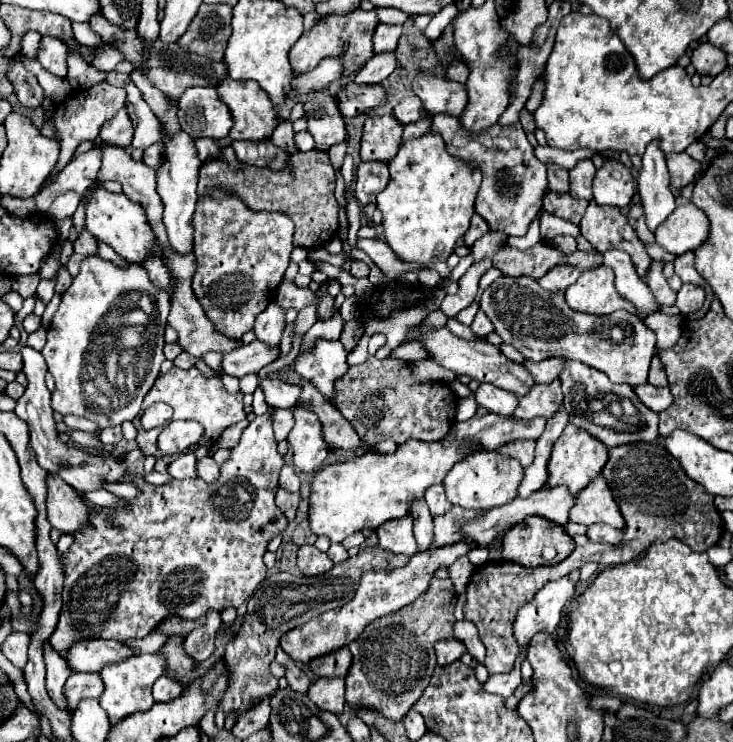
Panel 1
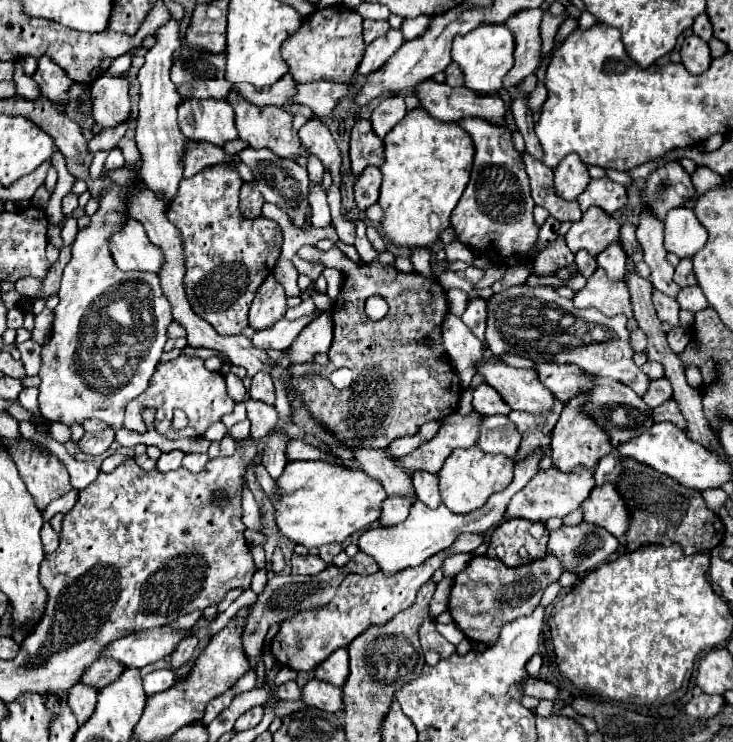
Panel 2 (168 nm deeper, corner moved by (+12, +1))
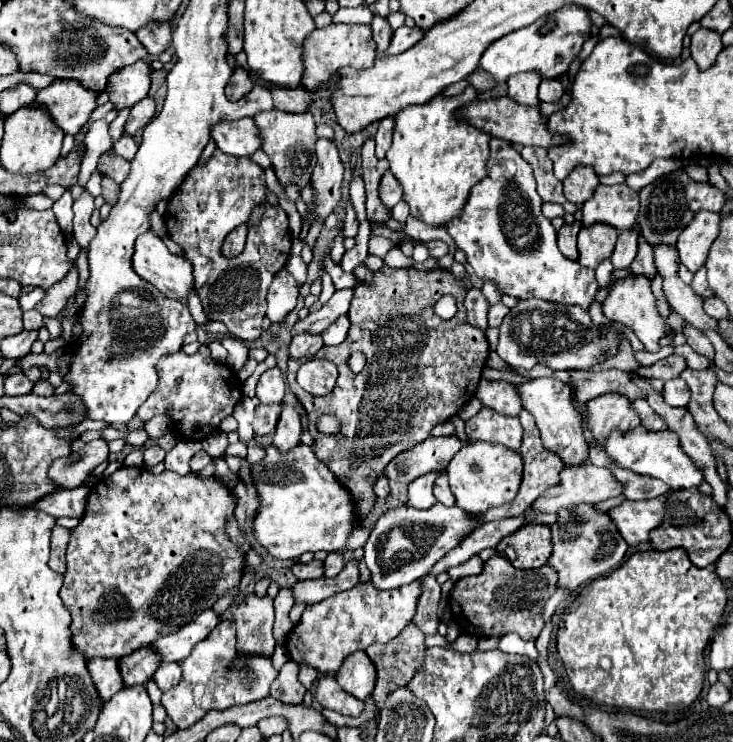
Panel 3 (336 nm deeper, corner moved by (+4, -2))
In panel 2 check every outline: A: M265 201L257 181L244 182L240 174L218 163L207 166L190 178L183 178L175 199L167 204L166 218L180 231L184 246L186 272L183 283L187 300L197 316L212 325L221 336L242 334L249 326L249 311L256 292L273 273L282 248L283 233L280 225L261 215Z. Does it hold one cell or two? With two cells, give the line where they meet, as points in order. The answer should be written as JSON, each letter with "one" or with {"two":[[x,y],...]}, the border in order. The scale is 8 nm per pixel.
{"A":{"two":[[244,182],[240,187],[240,212],[248,218],[261,215]]}}

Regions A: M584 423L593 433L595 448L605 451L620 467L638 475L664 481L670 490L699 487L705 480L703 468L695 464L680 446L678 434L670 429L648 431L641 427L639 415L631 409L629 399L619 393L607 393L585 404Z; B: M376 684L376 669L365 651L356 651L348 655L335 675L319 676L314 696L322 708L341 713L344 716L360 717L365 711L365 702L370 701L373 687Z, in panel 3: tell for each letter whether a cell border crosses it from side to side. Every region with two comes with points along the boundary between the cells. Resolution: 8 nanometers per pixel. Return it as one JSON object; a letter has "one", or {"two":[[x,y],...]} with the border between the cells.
{"A":{"two":[[640,426],[627,431],[615,429],[605,439],[603,450]]},"B":{"two":[[335,675],[335,680],[344,690],[365,701]]}}

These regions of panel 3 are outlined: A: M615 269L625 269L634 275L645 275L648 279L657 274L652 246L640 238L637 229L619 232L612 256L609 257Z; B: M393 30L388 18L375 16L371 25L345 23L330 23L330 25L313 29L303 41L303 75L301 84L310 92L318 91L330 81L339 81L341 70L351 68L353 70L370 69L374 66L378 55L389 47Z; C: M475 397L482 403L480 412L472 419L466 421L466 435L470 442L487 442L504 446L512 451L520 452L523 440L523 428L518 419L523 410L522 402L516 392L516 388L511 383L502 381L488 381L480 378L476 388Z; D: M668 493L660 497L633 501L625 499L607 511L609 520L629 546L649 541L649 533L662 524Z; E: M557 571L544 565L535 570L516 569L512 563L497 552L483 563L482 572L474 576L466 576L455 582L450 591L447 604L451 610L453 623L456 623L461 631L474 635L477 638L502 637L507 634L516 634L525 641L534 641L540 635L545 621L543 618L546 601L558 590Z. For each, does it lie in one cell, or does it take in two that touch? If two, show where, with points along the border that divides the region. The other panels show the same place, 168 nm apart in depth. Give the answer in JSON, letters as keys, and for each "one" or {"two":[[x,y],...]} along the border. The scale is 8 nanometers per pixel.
{"A":{"two":[[640,238],[637,243],[636,254],[627,270]]},"B":{"two":[[370,25],[375,50],[378,54]]},"C":{"two":[[482,406],[491,407],[505,416],[517,417]]},"D":"one","E":"one"}

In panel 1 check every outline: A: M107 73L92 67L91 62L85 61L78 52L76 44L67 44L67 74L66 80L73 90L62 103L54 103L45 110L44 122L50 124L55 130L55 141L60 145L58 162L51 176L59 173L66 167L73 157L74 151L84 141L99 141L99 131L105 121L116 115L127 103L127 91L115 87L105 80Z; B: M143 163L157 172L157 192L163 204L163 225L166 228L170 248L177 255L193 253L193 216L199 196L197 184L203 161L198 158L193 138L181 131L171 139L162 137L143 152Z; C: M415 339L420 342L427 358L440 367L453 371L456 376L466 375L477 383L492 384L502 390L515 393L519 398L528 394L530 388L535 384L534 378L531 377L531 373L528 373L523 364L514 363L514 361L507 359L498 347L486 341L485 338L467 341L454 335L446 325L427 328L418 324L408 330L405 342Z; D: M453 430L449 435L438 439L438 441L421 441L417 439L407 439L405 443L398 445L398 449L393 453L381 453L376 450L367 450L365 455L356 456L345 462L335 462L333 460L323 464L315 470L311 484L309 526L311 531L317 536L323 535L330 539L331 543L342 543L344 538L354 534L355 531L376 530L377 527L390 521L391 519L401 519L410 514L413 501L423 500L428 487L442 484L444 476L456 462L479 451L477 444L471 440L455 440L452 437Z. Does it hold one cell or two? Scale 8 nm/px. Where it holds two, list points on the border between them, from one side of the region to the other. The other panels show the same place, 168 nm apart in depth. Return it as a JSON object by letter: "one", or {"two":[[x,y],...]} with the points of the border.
{"A":{"two":[[104,80],[88,86],[73,90]]},"B":{"two":[[161,142],[164,147],[164,160],[157,171]]},"C":"one","D":"one"}

